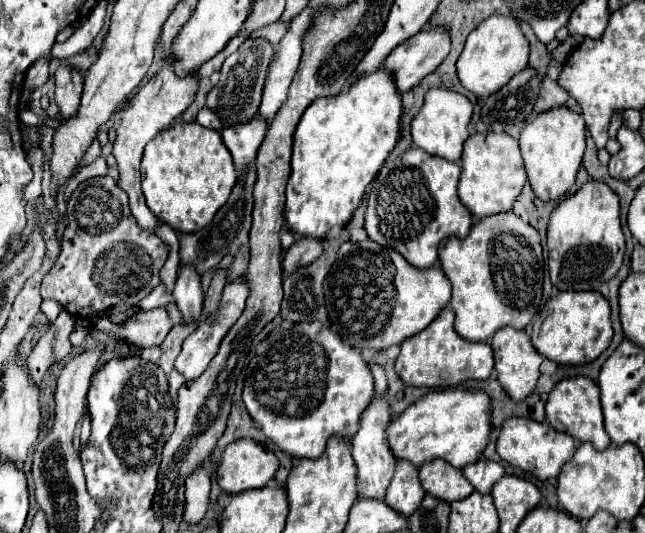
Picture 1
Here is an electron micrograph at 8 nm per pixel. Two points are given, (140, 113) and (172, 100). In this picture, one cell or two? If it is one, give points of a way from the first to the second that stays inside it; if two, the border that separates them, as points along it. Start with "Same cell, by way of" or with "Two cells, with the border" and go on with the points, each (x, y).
Same cell, by way of (155, 104)

